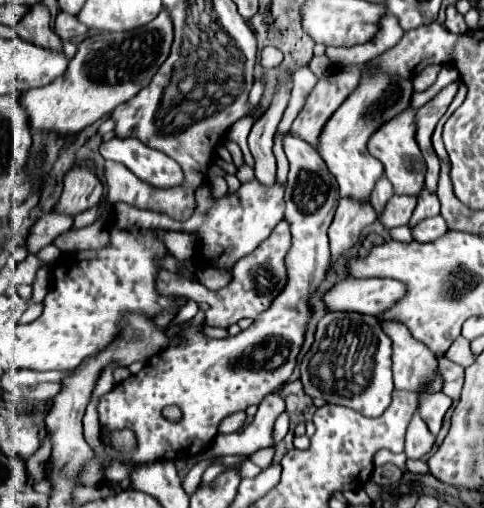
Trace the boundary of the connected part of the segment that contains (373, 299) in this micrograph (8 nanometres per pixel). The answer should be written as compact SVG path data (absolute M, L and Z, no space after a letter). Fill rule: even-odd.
M344 278L336 282L326 294L324 304L330 312L360 312L380 316L396 300L402 298L406 288L398 280L388 278Z

